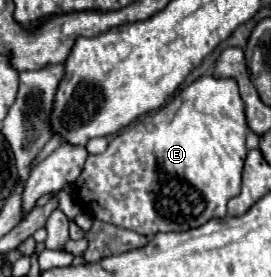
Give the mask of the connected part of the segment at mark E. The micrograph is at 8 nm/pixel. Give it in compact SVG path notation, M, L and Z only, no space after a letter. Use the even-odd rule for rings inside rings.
M212 75L198 77L156 113L142 117L122 133L114 135L104 153L88 155L84 171L76 181L78 197L90 207L96 219L132 229L146 237L160 231L200 227L214 217L224 217L228 199L240 193L242 165L248 153L246 133L244 101L240 99L236 79L216 79Z

